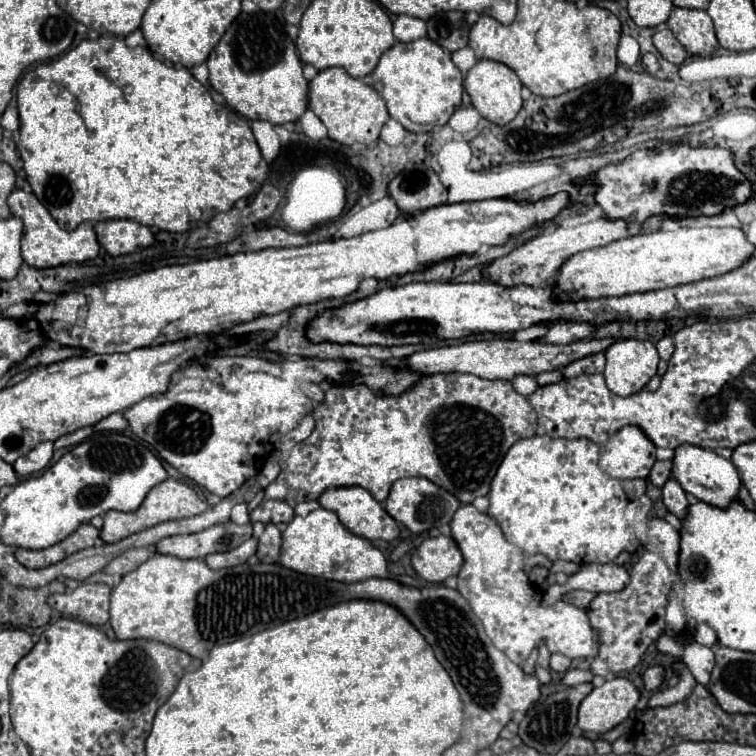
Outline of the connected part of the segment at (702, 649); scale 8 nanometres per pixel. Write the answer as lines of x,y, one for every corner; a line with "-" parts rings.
691,643
691,645
685,647
683,663
687,665
687,669
691,671
691,675
695,677
697,683
707,685
709,683
711,669
715,665
713,649
711,647
705,647
705,645
699,645
699,643

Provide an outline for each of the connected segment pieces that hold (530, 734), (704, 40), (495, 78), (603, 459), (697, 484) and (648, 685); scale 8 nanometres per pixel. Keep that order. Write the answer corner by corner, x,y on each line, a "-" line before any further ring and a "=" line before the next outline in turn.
581,683
575,687
567,687
563,691
555,691
541,699
541,705
537,703
531,707
531,711
525,715
525,719
519,723
519,737
525,741
525,745
535,747
539,753
557,753
567,739
571,737
571,731
577,723
575,715
579,709
579,703
587,697
587,693
593,689
591,683
=
675,7
667,21
667,27
673,31
689,55
707,57
719,49
713,21
707,11
=
481,59
465,75
465,91
469,93
473,107
479,111
479,115
483,119
487,119
495,125
507,125
509,121
515,119
515,115
519,113
519,109
523,105
521,89
523,89
523,85
521,85
519,77
515,75
515,71
497,61
=
635,425
619,429
599,451
599,469
615,479
645,479
655,463
655,445
=
687,443
679,445
675,449
671,471
673,471
673,477
679,481
679,485
683,487
683,491
687,491
695,499
705,501
705,503
715,505
715,507
727,507
731,501
735,501
737,491
741,487
739,473
737,473
737,469
731,461
719,457
711,449
703,449
703,447
697,447
697,445
687,445
=
649,667
643,675
643,683
647,691
657,691
663,685
663,667

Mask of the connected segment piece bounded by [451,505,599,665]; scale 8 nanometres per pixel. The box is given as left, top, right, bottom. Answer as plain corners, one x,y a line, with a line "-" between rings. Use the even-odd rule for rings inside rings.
461,505
451,519
451,539
457,543
463,565
459,571
459,593
469,601
473,613
481,619
487,637
493,645
507,653
513,663
523,663
529,653
545,641
551,653
567,655
569,659
595,657
599,643
589,625
585,609
557,601
551,607
539,605
539,593
523,573
523,555
503,539
495,519
479,513
473,505
-
475,525
483,527
479,533

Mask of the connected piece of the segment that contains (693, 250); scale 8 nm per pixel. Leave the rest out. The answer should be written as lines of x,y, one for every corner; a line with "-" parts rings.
679,227
673,231
659,229
639,233
567,259
559,269
559,281
553,295
559,301
579,301
677,287
729,273
741,267
753,251
755,245
751,245
743,229
737,227

